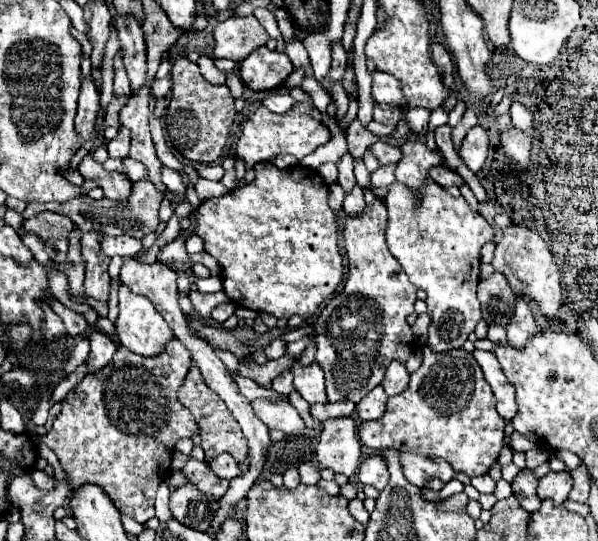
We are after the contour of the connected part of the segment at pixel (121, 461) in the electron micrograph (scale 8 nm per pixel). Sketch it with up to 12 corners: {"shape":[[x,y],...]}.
{"shape":[[190,351],[108,363],[40,441],[74,489],[144,525],[176,441]]}

